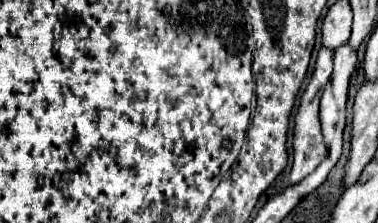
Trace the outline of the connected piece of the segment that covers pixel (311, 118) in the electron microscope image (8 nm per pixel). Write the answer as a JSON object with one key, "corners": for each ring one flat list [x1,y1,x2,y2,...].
{"corners":[[321,48,319,50,319,56,317,56,317,62,315,62,315,70,313,70,313,76,301,96,301,104,299,104,299,110,295,114,295,132,293,132,293,166,291,166,291,184,303,180,307,174,311,174,319,162,323,160,323,156,327,154,325,152,325,144,323,144,323,134,321,134,321,126,319,126,319,98,321,98,321,92,323,92,323,86,329,82,331,78,331,72,333,72,333,50,327,50,327,48]]}

